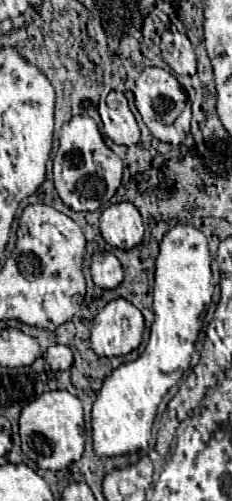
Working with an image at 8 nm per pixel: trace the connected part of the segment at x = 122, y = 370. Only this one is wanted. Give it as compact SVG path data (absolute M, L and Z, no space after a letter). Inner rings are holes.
M176 224L160 242L154 278L154 322L146 350L132 362L112 370L92 408L92 440L98 456L120 456L148 446L158 404L190 366L194 342L214 294L210 250L202 230Z

